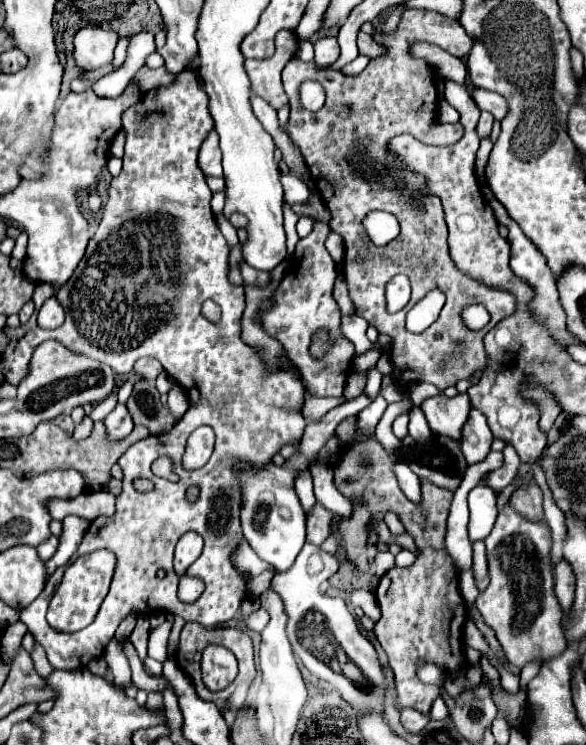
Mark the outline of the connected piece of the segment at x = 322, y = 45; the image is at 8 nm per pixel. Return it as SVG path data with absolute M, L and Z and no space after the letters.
M323 38L315 42L315 62L319 66L331 66L335 64L335 58L339 58L339 46L335 38Z

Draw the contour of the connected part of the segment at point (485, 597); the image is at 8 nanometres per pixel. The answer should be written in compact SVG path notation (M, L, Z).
M509 506L497 516L493 530L485 538L489 586L479 594L475 606L495 630L507 660L519 668L535 658L553 658L567 648L559 626L561 606L553 592L549 542L551 530L545 524L533 524Z

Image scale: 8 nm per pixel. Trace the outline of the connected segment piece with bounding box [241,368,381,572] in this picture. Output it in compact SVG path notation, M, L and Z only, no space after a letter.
M371 368L367 374L367 386L361 396L343 402L341 406L329 410L323 416L323 422L319 426L307 426L303 440L299 444L299 454L291 460L287 460L285 466L275 466L267 464L259 474L243 474L241 484L243 484L243 504L241 504L241 526L243 526L243 536L249 542L249 546L255 550L255 554L273 565L277 572L288 570L295 562L297 554L301 552L305 544L305 512L299 504L299 498L293 488L293 478L295 472L301 468L307 468L309 460L315 460L319 454L319 446L323 440L327 440L327 434L333 434L337 424L343 418L355 416L363 408L367 408L375 396L379 394L379 384L381 384L381 372L377 368Z

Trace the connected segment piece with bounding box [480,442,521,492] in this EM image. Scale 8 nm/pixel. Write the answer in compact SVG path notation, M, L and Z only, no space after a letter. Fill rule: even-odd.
M507 442L507 445L502 452L504 455L503 466L484 475L480 480L480 484L486 484L497 492L511 484L513 478L518 472L521 462L515 449L511 444L509 444L509 442Z

